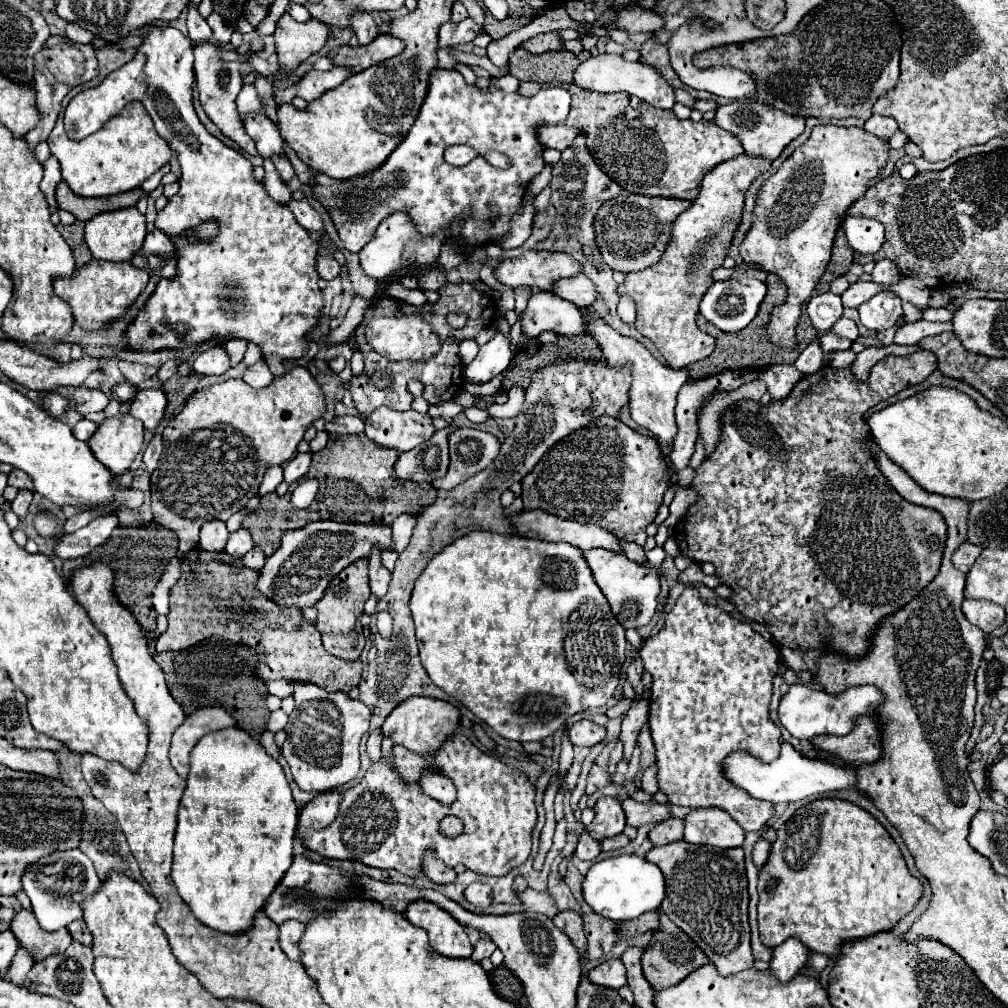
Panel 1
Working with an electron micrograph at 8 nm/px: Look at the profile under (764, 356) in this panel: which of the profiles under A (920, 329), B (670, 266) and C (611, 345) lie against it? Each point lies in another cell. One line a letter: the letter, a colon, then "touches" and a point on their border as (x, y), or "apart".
A: apart
B: touches (706, 355)
C: touches (688, 374)

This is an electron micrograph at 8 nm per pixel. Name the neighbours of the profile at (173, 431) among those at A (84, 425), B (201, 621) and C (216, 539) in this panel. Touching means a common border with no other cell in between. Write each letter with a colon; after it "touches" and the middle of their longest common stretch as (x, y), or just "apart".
A: apart
B: touches (189, 550)
C: touches (203, 524)

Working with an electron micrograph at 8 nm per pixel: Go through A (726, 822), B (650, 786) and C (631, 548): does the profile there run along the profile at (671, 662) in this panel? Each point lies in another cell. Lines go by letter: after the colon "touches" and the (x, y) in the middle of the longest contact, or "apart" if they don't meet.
A: touches (725, 811)
B: touches (655, 776)
C: apart

